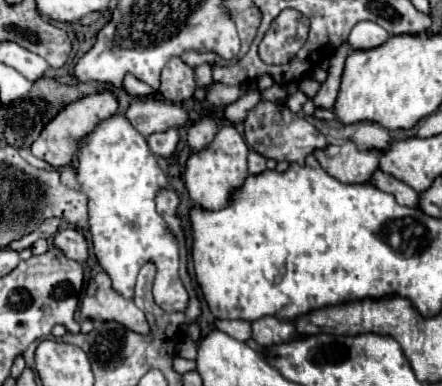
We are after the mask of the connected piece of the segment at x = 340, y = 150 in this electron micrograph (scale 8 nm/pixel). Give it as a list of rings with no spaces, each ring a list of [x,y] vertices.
[[[352,140],[342,144],[328,144],[326,148],[314,150],[320,166],[344,184],[368,182],[370,174],[378,170],[378,154],[372,150],[360,150]]]

